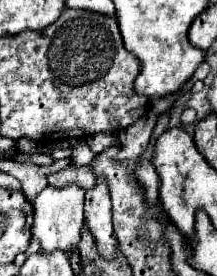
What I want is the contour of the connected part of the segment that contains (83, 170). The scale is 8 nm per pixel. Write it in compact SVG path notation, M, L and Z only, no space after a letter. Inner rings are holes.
M69 163L65 169L57 173L51 173L47 179L49 185L81 185L83 189L91 189L97 181L89 165L75 165L75 163Z

